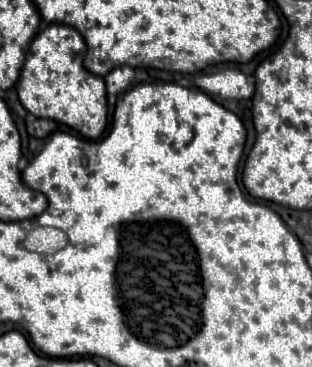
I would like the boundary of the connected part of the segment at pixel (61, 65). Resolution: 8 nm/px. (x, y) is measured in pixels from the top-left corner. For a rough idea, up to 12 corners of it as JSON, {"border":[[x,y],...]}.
{"border":[[47,25],[17,93],[35,117],[97,139],[105,81],[83,67],[83,35]]}

